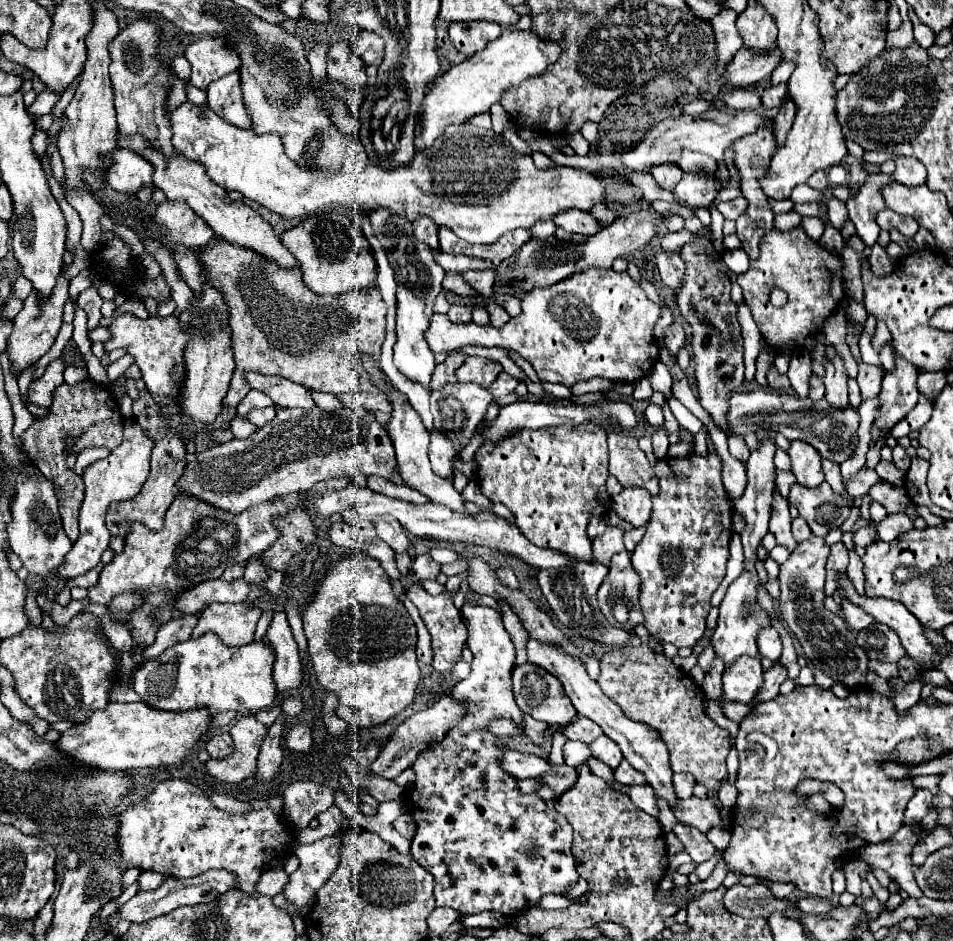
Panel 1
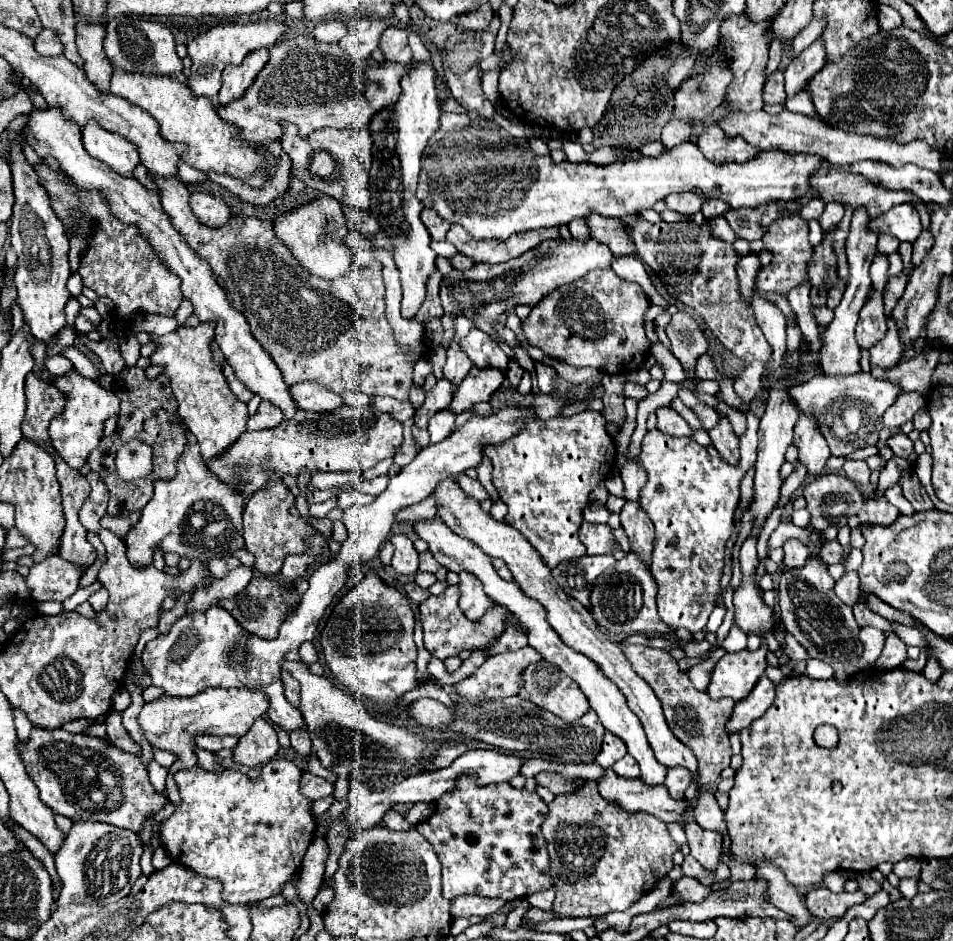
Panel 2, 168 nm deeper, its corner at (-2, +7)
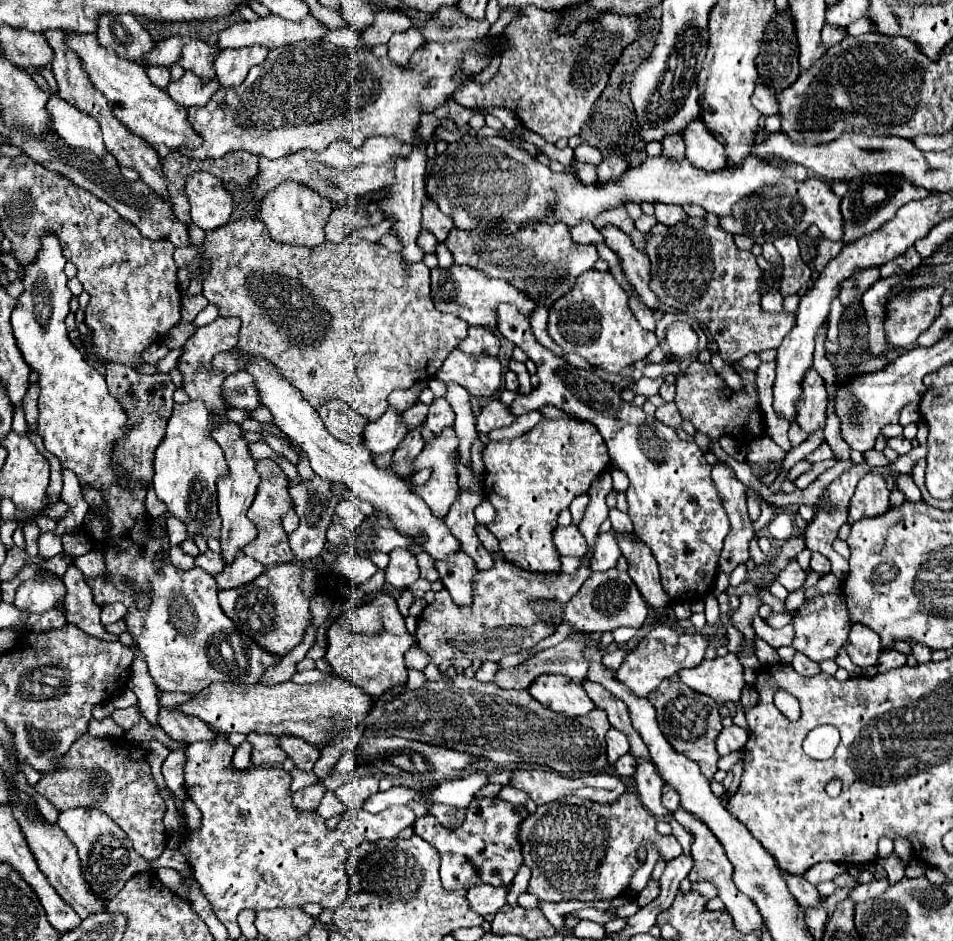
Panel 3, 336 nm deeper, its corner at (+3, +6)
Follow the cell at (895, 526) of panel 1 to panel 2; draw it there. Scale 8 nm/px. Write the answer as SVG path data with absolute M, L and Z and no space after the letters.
M870 494L864 502L864 506L858 510L860 522L880 524L880 526L890 526L898 516L900 516L900 512L894 506L890 506L890 502L886 502L886 498L884 496L876 498L876 494Z

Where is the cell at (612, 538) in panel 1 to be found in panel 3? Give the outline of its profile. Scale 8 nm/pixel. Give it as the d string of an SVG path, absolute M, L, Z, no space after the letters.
M567 525L567 527L557 527L553 541L557 543L557 549L561 551L561 555L573 555L573 557L581 557L587 553L587 541L581 535L579 527L575 525Z

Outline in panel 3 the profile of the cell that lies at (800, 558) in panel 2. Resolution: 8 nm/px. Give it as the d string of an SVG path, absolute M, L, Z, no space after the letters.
M791 559L791 561L777 573L777 581L779 581L785 589L795 591L795 589L799 589L799 587L805 583L805 571L801 569L801 565L799 565L795 559Z

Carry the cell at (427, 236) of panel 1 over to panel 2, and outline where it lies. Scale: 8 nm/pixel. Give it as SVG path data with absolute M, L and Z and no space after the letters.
M424 208L422 210L422 222L426 224L432 240L444 240L446 232L450 230L450 222L442 220L432 208Z

